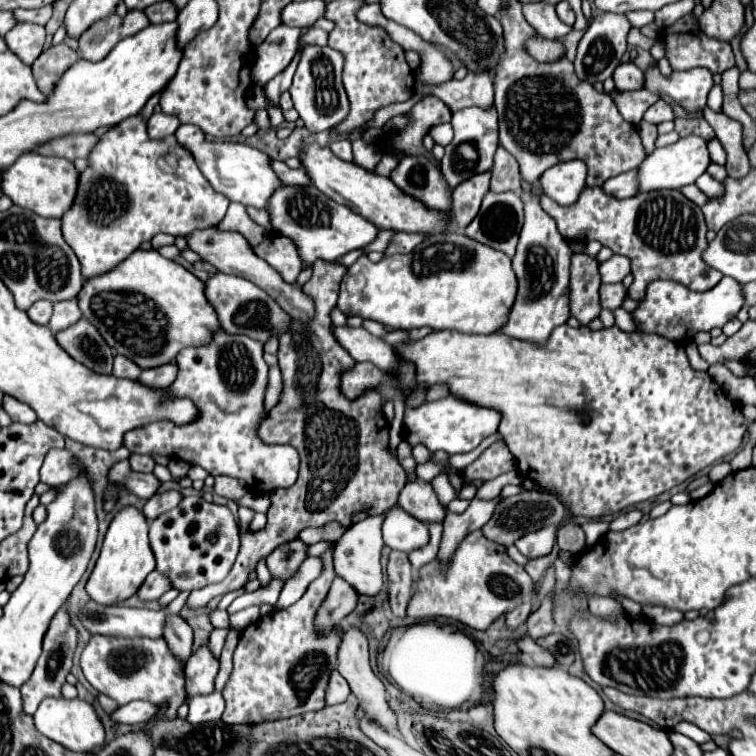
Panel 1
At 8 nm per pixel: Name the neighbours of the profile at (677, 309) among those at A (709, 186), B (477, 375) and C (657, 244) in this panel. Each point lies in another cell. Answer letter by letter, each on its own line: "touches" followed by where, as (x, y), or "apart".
A: apart
B: touches (660, 336)
C: touches (680, 284)

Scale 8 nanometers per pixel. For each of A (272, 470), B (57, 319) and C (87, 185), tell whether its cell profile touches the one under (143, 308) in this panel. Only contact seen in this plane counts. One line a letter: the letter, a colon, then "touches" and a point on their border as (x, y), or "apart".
A: touches (196, 347)
B: touches (79, 308)
C: touches (113, 268)

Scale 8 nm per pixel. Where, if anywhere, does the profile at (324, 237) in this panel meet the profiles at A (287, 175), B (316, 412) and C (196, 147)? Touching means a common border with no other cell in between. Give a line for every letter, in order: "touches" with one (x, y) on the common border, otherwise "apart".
A: touches (298, 185)
B: touches (324, 259)
C: touches (272, 195)

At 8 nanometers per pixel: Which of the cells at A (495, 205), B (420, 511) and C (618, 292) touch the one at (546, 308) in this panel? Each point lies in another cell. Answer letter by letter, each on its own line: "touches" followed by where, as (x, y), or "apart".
A: touches (522, 223)
B: apart
C: apart

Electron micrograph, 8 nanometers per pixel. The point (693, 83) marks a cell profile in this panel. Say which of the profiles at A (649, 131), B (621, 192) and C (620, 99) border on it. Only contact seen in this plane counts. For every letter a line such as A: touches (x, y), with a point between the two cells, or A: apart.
A: apart
B: apart
C: touches (651, 92)

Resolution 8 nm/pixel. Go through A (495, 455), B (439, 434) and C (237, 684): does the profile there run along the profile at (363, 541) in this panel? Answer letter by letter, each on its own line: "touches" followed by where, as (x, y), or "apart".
A: apart
B: apart
C: touches (332, 563)

